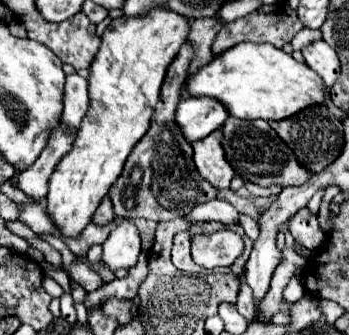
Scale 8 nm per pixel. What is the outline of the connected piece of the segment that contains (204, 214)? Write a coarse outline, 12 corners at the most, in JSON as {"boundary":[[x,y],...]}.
{"boundary":[[218,198],[198,205],[186,217],[194,221],[239,221],[238,211]]}

